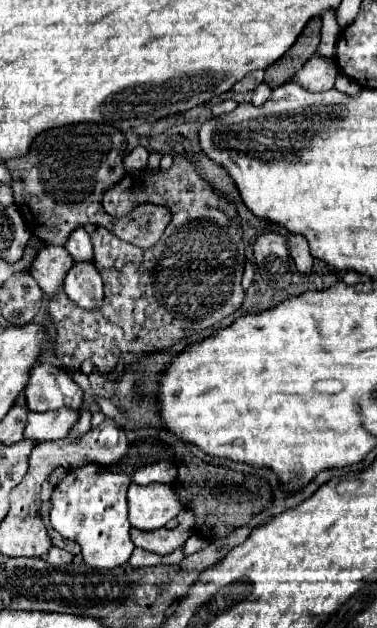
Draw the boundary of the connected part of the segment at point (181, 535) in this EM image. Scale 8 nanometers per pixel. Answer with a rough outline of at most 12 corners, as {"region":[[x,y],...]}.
{"region":[[179,514],[175,530],[141,532],[131,528],[137,548],[165,556],[191,536],[193,514]]}

